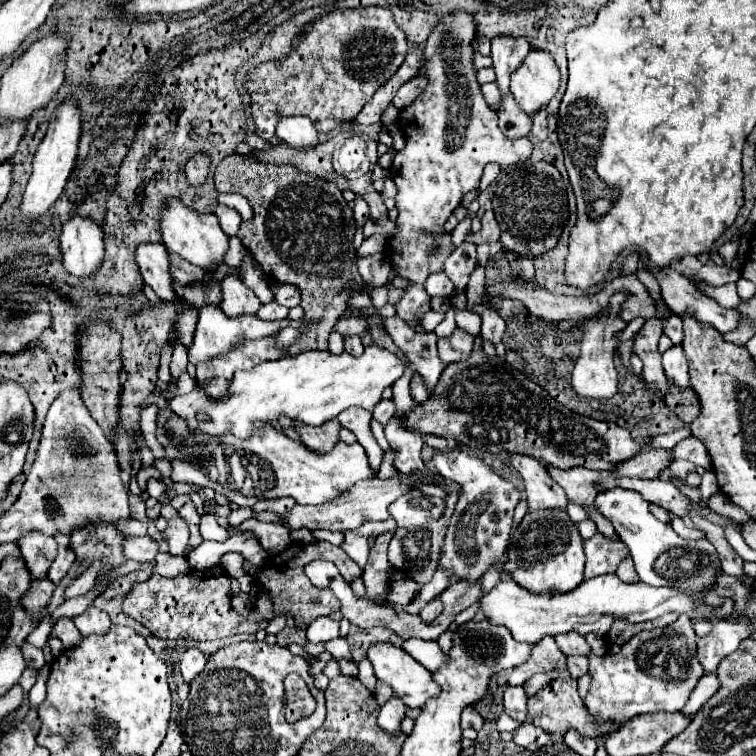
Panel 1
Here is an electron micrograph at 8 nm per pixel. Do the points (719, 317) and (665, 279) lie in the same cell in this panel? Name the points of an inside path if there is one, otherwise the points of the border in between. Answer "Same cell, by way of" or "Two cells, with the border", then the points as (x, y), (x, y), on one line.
Same cell, by way of (717, 318)

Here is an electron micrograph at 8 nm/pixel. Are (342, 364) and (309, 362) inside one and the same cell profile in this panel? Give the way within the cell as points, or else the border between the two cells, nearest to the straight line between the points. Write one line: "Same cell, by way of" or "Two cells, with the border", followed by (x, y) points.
Same cell, by way of (323, 371)

